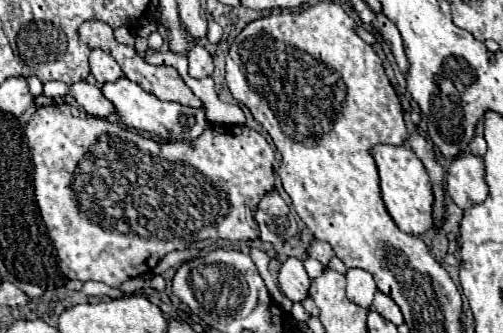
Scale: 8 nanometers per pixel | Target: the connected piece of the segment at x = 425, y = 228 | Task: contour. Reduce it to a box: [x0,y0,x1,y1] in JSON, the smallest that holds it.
[373,146,433,236]

